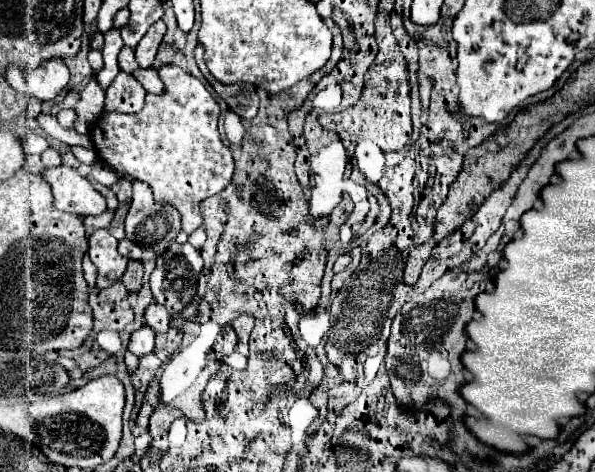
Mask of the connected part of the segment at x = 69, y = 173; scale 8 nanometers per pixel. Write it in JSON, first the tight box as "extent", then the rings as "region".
{"extent":[42,165,106,217],"region":[[[60,165],[54,169],[46,169],[42,177],[52,187],[52,205],[58,211],[74,213],[78,217],[100,215],[106,211],[106,199],[76,169]]]}

